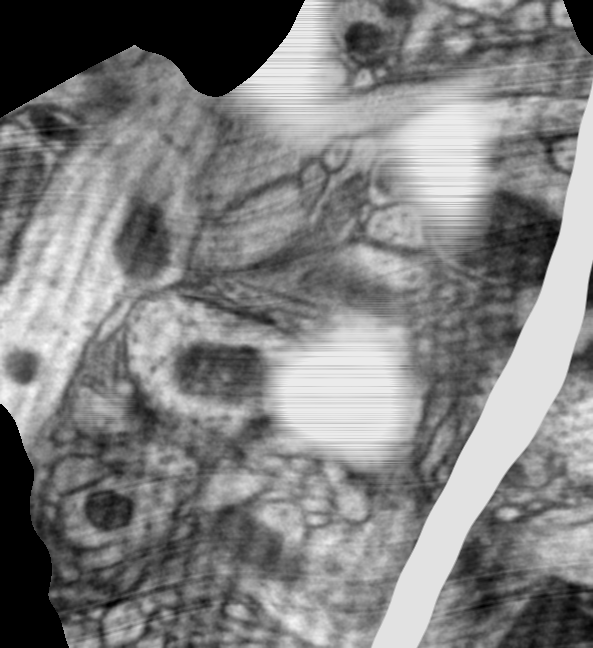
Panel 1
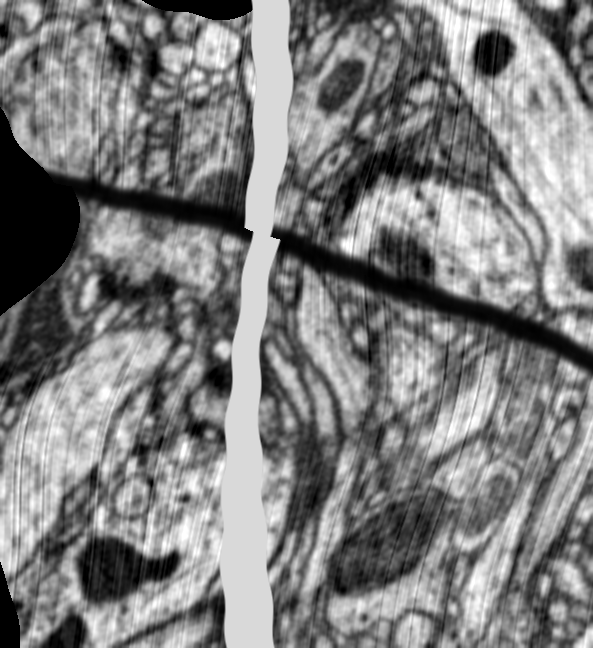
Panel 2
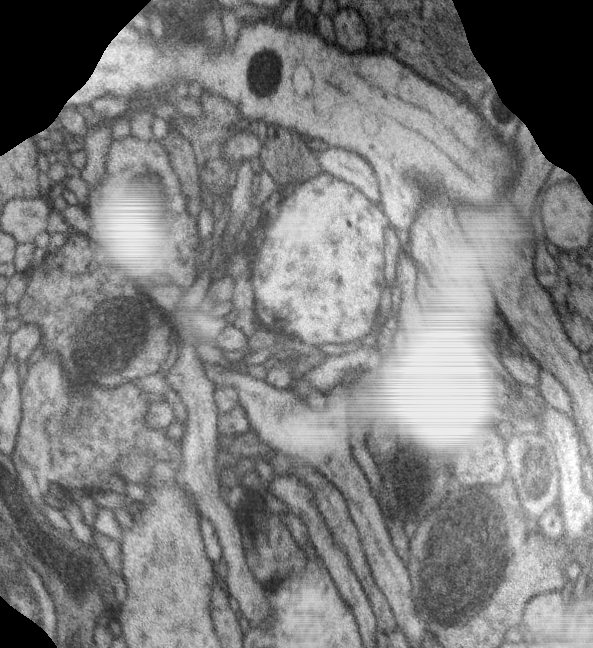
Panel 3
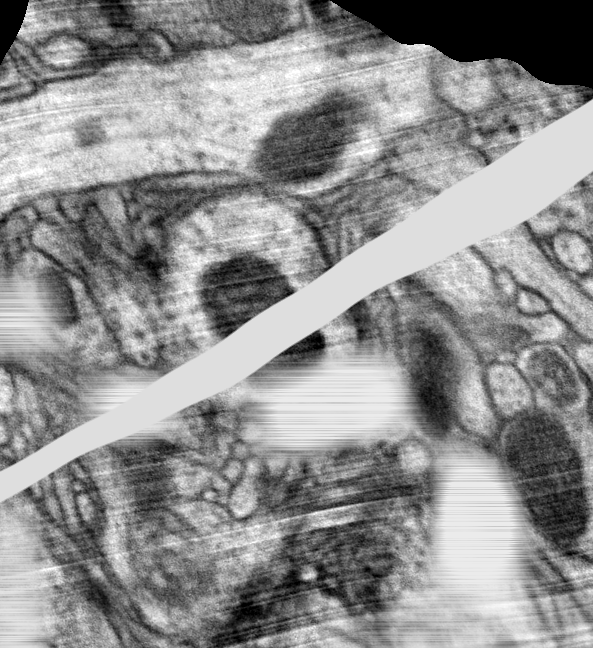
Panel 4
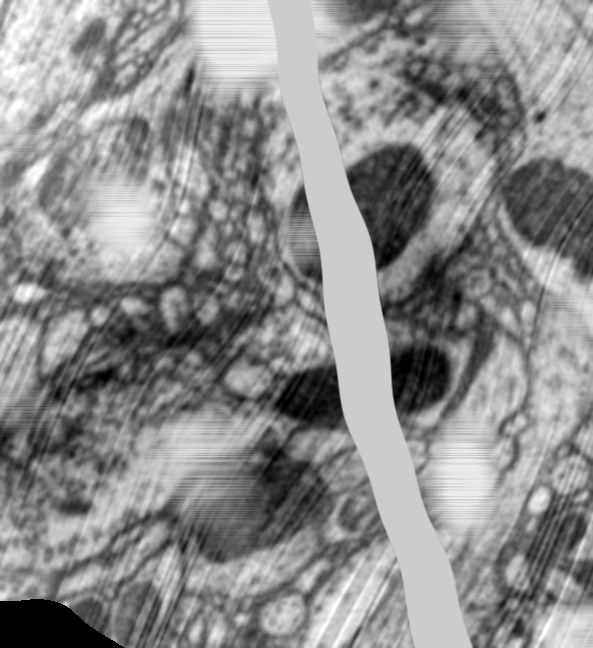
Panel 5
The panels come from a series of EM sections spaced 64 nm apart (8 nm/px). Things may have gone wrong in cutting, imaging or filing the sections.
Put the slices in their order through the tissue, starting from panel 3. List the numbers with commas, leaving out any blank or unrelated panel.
3, 2, 1, 4, 5

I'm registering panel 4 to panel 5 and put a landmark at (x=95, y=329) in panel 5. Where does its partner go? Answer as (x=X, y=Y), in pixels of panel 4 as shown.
(x=319, y=579)

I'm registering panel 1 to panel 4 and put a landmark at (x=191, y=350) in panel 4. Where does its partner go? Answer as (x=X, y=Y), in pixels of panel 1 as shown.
(x=212, y=432)

